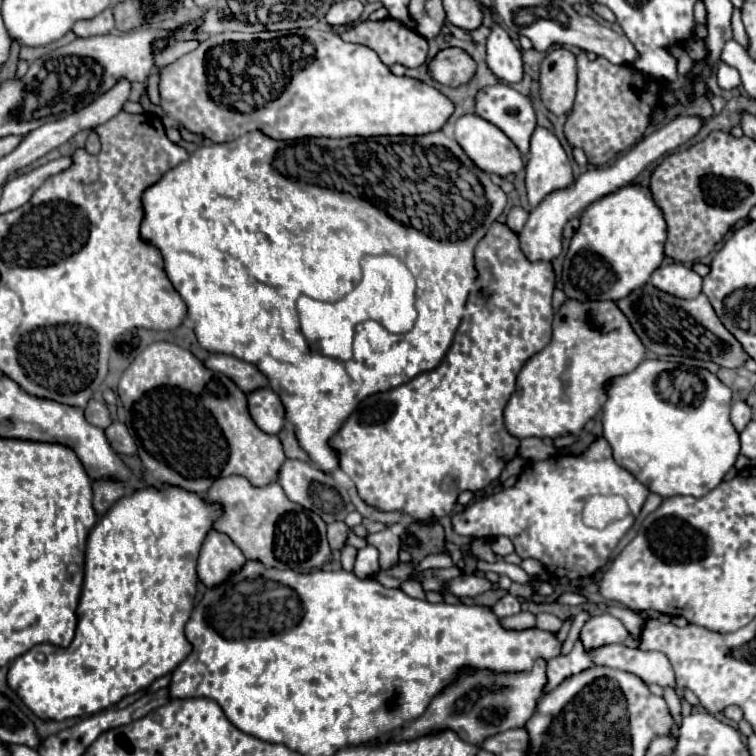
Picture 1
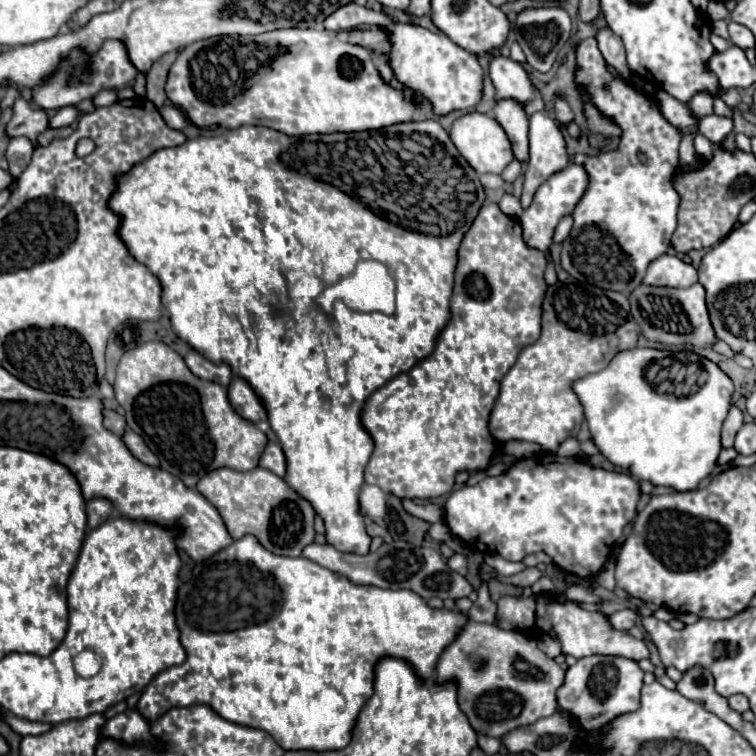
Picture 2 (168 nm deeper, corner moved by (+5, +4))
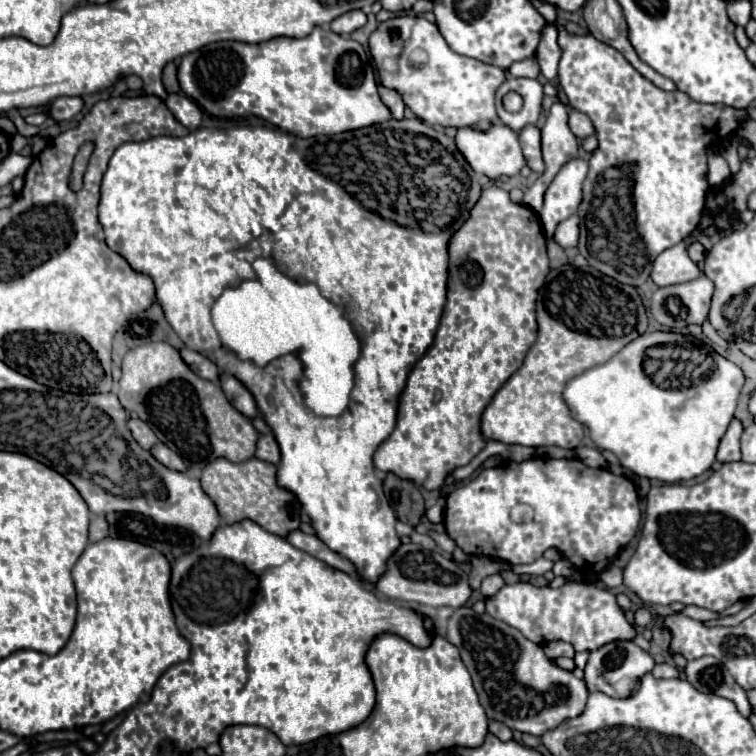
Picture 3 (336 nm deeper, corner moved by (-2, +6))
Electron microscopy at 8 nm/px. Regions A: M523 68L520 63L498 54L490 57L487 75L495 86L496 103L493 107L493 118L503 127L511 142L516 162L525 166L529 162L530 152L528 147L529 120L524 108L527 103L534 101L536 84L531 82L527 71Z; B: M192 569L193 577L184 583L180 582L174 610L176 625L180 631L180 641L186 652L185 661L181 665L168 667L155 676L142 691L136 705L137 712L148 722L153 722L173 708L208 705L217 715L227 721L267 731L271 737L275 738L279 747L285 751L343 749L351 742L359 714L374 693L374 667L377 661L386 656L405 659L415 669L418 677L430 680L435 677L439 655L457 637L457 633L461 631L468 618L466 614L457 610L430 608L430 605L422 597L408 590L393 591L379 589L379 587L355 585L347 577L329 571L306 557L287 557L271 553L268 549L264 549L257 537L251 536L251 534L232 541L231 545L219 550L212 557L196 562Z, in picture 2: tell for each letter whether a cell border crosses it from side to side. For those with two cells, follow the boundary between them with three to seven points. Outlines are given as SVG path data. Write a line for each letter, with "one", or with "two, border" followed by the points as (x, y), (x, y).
A: two, border (496, 101), (511, 99), (523, 108)
B: one

